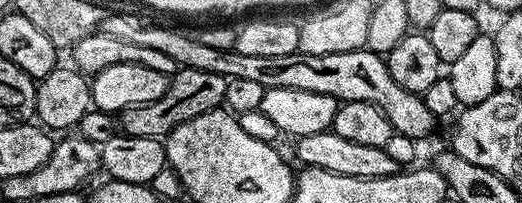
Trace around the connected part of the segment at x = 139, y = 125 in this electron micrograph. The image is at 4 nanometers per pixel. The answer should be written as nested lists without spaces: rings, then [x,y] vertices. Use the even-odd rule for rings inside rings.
[[[178,68],[169,77],[167,91],[159,99],[142,105],[132,105],[119,114],[119,129],[124,135],[139,135],[139,139],[164,139],[175,127],[195,119],[199,115],[220,109],[225,105],[227,78],[212,71]]]

